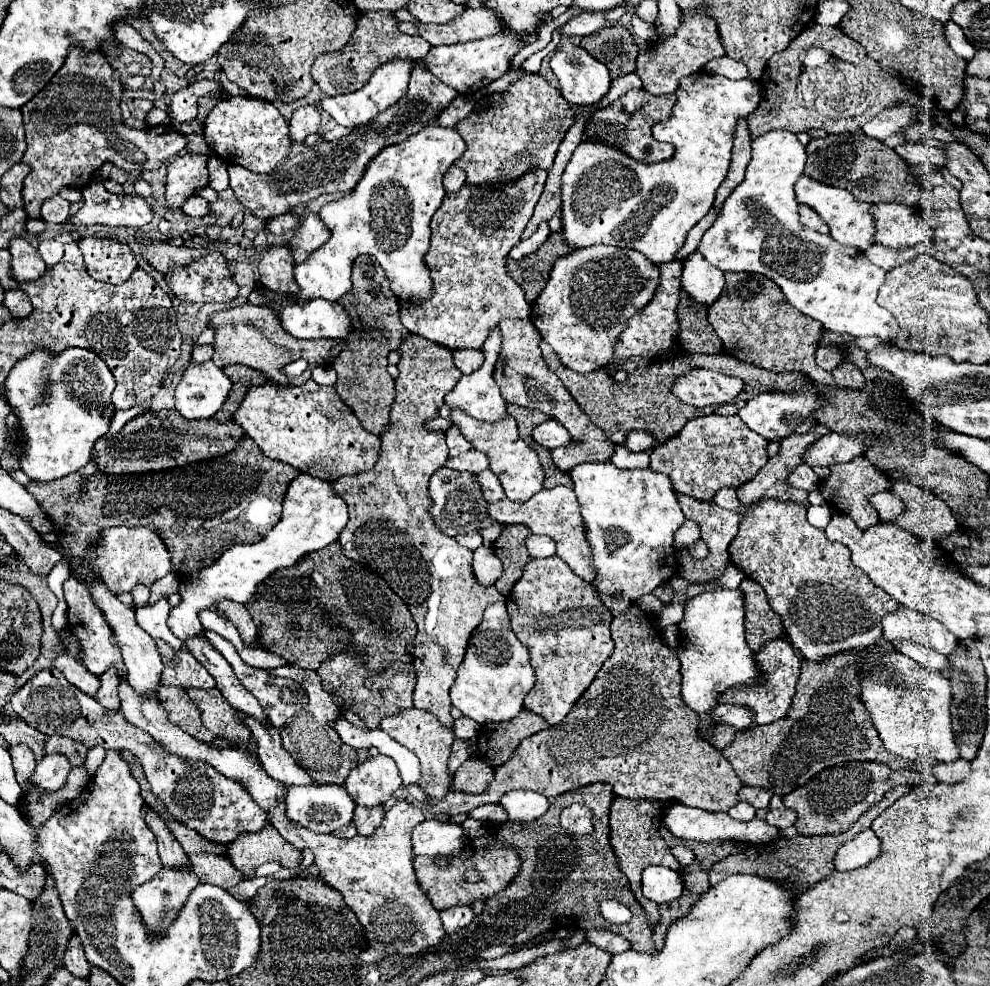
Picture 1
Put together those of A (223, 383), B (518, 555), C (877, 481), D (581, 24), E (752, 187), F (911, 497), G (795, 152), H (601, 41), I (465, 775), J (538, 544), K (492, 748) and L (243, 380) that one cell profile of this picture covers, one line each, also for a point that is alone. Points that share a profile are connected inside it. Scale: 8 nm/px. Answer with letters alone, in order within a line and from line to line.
A
B
C
D
E G
F
H
I
J
K
L

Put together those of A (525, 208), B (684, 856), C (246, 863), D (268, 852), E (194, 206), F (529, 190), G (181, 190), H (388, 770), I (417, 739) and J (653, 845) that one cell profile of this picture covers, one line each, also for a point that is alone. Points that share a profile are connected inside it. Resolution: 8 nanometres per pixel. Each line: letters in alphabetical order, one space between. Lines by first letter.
A F
B
C D
E
G
H
I
J

